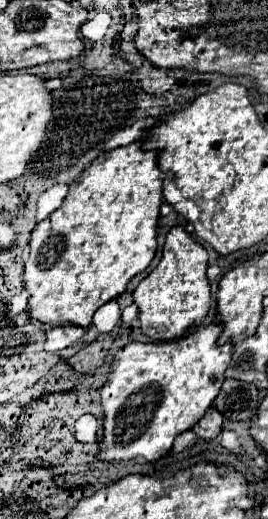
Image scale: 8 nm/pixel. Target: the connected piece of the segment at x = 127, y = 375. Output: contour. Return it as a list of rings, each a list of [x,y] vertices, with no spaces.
[[[216,320],[186,338],[150,344],[128,342],[116,352],[108,380],[100,390],[106,444],[106,450],[100,452],[102,460],[132,460],[136,456],[142,456],[146,460],[158,460],[172,448],[172,442],[180,432],[192,428],[192,424],[210,408],[210,404],[218,396],[218,390],[224,382],[224,372],[232,360],[234,344],[226,342],[218,346],[220,334],[222,322]]]

